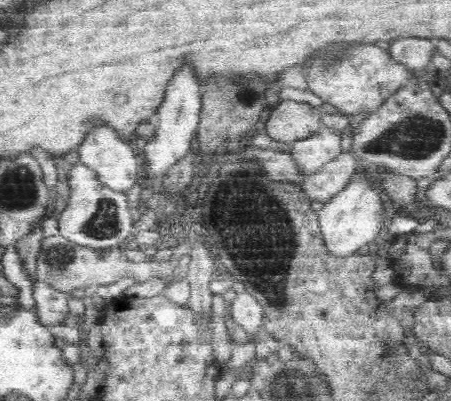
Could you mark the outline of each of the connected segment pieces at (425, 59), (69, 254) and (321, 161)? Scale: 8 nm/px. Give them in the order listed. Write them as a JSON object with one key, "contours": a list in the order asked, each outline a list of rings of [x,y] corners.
{"contours":[[[[396,36],[388,41],[390,54],[394,60],[406,64],[410,68],[424,68],[431,62],[432,41],[418,36]]],[[[61,234],[46,236],[40,242],[40,252],[37,258],[38,282],[46,283],[50,287],[63,293],[72,293],[77,287],[84,289],[100,287],[116,282],[118,278],[134,277],[134,280],[143,283],[154,276],[168,276],[168,274],[180,275],[184,279],[183,270],[179,267],[174,270],[178,258],[172,258],[172,262],[158,263],[156,261],[132,262],[126,258],[124,250],[118,246],[108,248],[92,248],[85,244],[76,244]]],[[[323,125],[320,133],[291,143],[291,152],[307,174],[318,172],[342,153],[342,131]]]]}

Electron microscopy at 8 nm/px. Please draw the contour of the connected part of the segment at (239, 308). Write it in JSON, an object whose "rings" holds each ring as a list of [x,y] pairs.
{"rings":[[[245,288],[233,298],[230,313],[234,321],[250,333],[259,331],[259,337],[265,335],[262,329],[262,305]]]}

